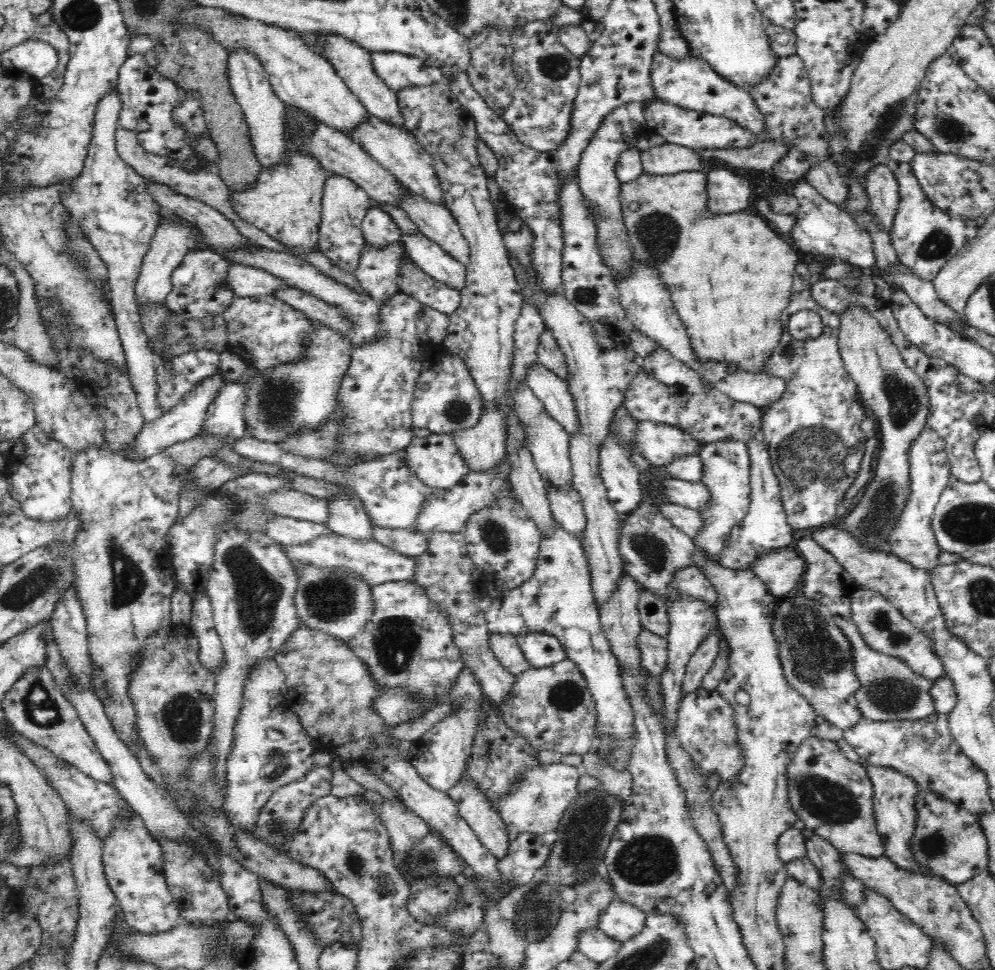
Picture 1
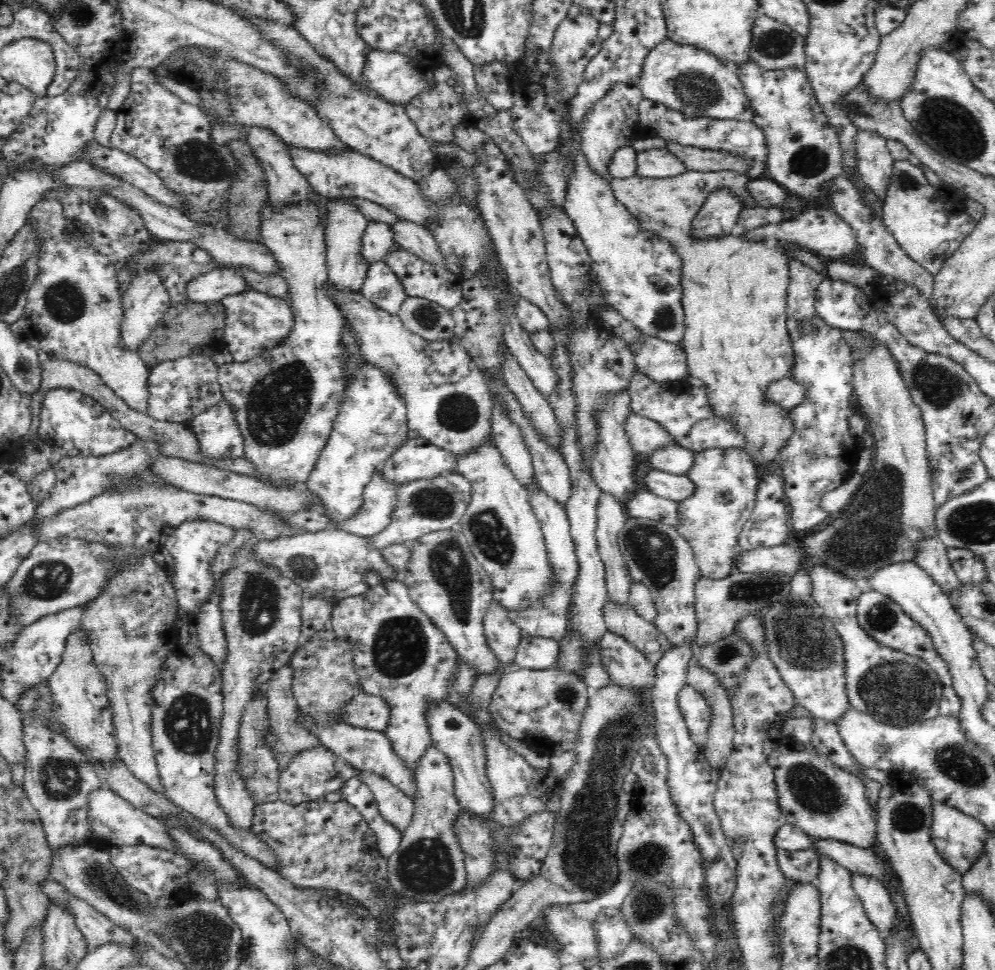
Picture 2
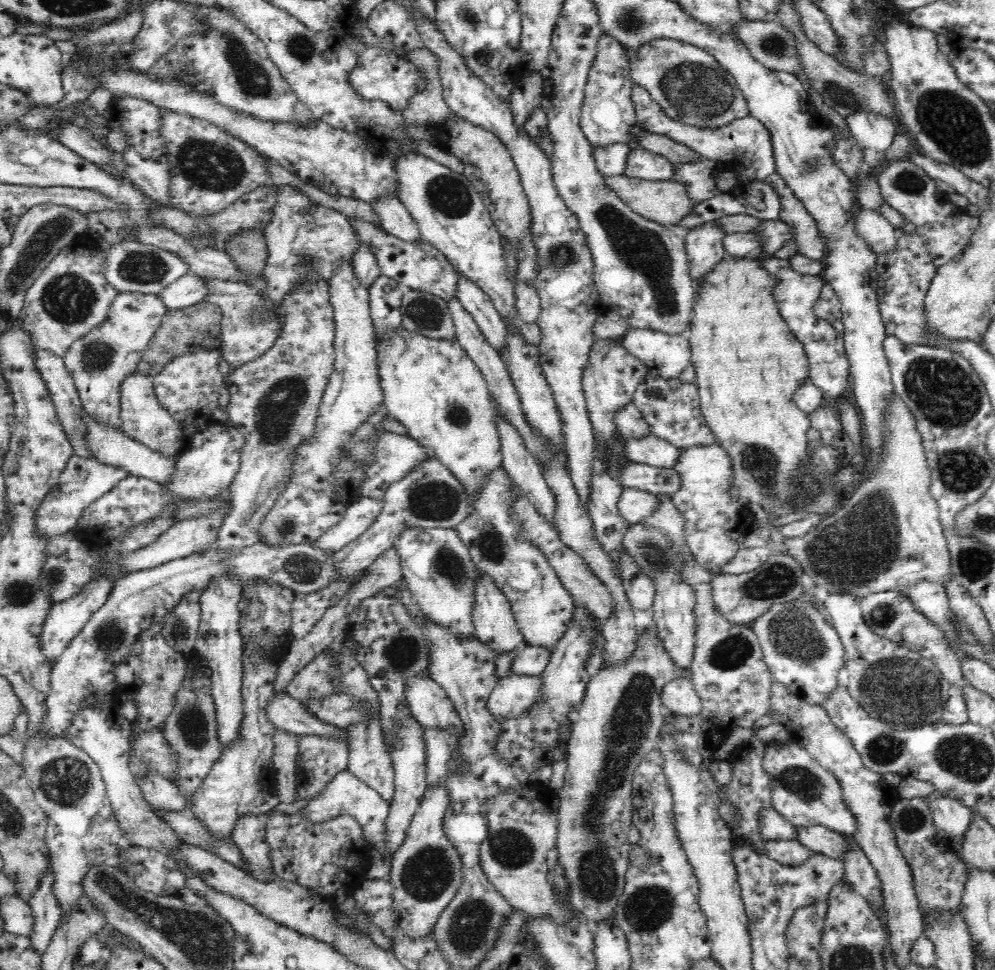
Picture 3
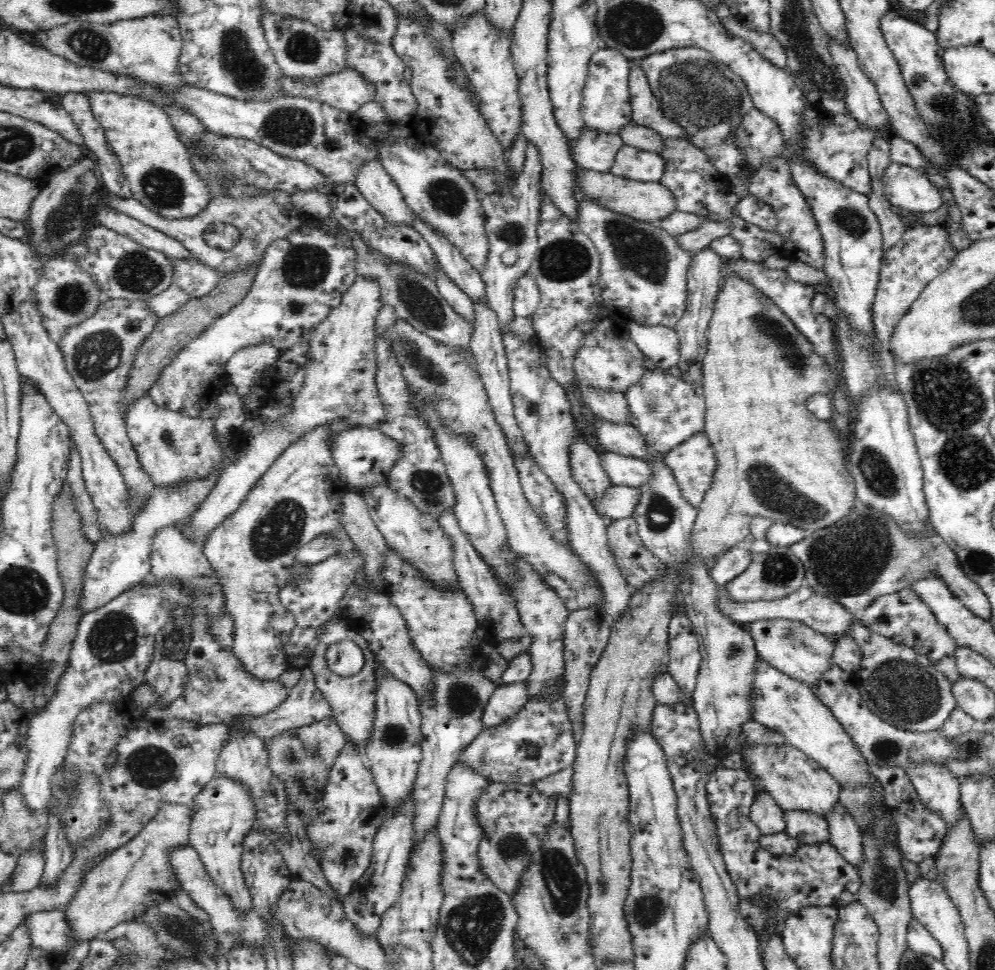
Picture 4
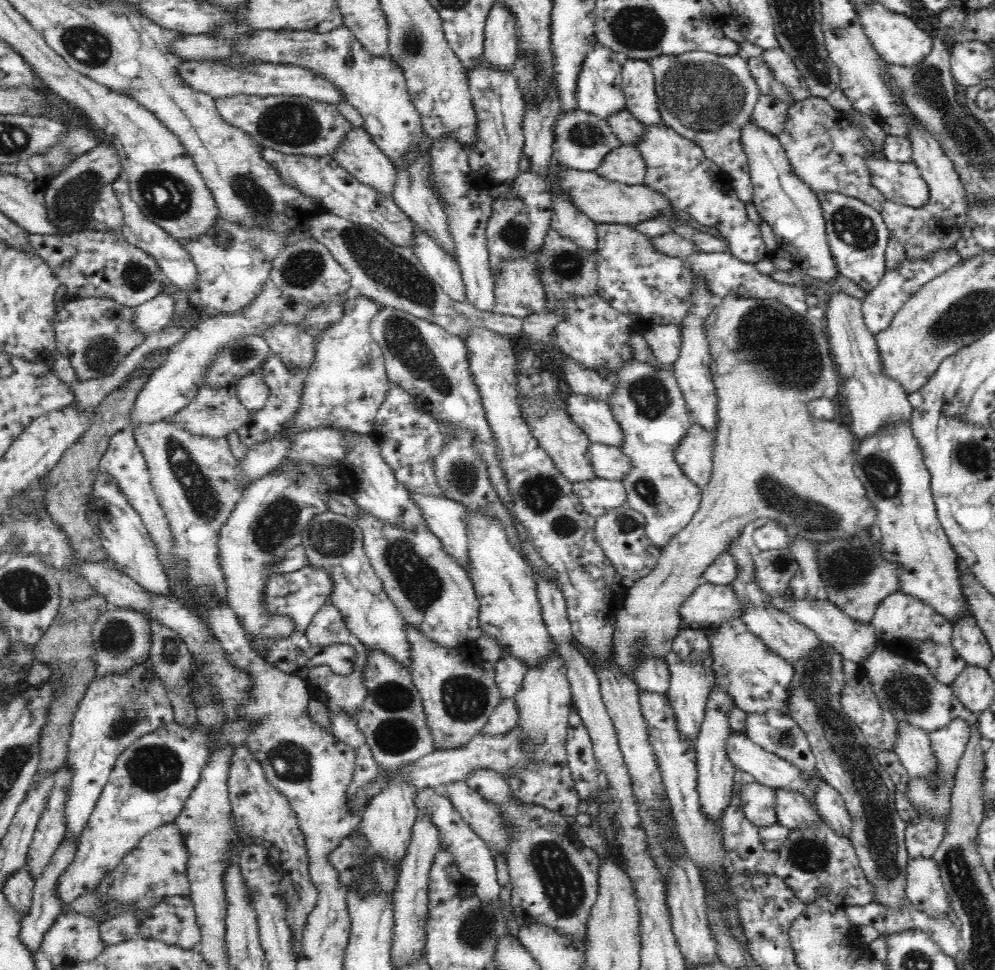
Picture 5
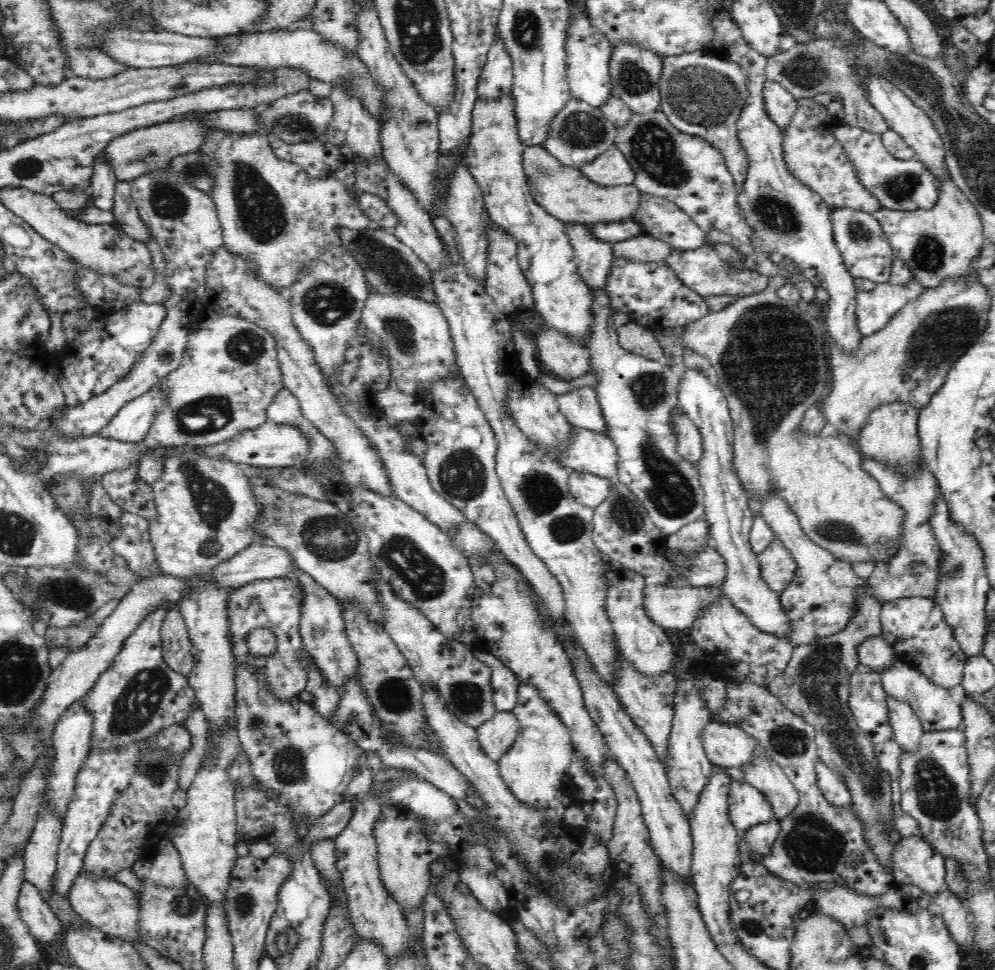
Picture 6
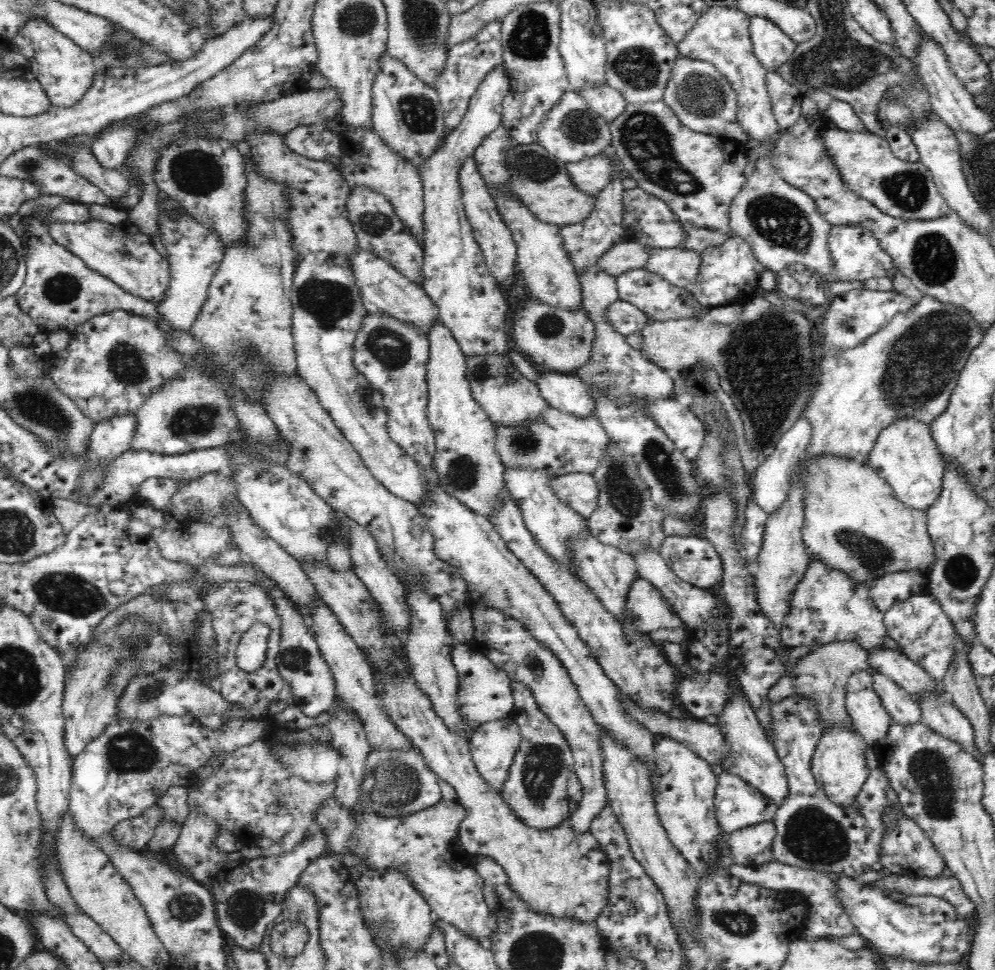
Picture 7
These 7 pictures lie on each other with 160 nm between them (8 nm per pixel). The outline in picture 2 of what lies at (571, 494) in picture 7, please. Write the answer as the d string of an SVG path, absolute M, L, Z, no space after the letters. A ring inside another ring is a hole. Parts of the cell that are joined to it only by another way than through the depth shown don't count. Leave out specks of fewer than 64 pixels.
M641 491L625 503L625 511L630 517L660 521L674 527L680 524L680 503L675 500L656 496L650 491Z

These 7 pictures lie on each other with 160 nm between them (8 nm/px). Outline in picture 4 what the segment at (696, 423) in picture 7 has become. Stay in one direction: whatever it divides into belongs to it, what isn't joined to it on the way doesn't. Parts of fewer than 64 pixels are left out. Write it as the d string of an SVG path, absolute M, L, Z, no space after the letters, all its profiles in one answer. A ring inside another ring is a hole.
M703 432L675 446L664 459L673 472L682 496L698 510L704 494L711 488L716 457L711 440Z

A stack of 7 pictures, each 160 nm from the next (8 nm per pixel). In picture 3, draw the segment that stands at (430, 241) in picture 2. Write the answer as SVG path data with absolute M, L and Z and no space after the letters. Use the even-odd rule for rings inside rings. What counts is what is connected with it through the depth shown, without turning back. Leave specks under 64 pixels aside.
M388 194L370 204L374 205L376 215L380 218L381 228L387 234L410 243L424 242L421 239L418 223L414 221L398 195Z

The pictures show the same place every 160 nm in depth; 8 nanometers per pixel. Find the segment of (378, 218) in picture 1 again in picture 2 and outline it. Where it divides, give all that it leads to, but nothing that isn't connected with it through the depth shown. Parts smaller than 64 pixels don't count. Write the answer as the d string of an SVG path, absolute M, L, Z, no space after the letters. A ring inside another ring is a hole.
M374 220L368 222L365 234L362 236L362 255L369 266L374 262L380 262L396 249L393 235L391 224Z

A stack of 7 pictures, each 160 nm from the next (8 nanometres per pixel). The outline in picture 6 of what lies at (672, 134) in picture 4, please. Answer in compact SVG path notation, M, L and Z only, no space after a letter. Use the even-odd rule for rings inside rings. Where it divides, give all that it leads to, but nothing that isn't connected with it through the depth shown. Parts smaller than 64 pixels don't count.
M616 44L610 58L612 94L619 96L636 114L648 114L658 110L661 103L659 89L662 74L662 56L653 50L644 50L635 44Z

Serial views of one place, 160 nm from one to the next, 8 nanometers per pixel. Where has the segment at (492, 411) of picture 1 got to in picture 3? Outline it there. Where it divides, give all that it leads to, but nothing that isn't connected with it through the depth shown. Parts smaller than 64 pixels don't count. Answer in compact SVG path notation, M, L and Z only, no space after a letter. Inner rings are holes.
M503 465L497 466L488 475L488 480L482 484L471 506L471 513L455 528L464 544L470 549L472 560L485 572L495 585L507 596L512 612L525 643L548 647L553 651L555 644L562 638L563 632L571 623L575 604L570 591L562 585L554 568L548 563L544 553L530 541L522 539L522 525L514 519L514 500L516 500L515 483L509 479Z

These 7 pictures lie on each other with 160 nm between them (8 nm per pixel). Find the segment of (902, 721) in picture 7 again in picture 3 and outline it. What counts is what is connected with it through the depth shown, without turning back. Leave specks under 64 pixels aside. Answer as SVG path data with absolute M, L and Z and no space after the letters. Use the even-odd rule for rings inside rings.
M939 790L924 799L933 815L936 838L953 853L961 852L964 836L975 818L973 810Z

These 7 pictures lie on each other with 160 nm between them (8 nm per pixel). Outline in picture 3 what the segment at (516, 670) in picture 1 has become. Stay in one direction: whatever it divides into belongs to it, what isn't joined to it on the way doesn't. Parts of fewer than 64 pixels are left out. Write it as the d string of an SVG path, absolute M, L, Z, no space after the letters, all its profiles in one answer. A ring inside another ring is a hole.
M483 571L480 572L480 580L476 584L474 592L474 610L472 610L472 622L474 623L475 636L488 648L498 654L519 649L525 639L517 627L514 613L507 596L495 585L495 582Z

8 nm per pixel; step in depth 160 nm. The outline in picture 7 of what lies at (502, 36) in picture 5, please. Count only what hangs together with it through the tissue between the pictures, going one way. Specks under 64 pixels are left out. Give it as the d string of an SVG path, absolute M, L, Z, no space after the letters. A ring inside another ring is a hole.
M497 64L479 84L460 124L442 141L437 151L418 170L423 182L424 286L439 310L439 320L449 328L466 357L504 356L510 352L511 336L506 329L508 303L490 275L482 249L465 214L461 197L460 168L485 136L502 124L503 100L508 94L509 77L504 64Z

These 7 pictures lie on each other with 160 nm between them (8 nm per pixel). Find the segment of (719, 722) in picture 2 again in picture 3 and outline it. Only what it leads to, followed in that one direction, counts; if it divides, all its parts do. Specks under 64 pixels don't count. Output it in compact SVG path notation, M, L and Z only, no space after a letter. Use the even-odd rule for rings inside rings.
M652 621L644 628L644 634L636 640L636 650L626 662L602 668L591 676L582 700L580 718L573 724L568 739L565 783L556 794L559 798L559 826L553 854L569 882L567 902L595 924L601 920L612 920L618 899L624 892L628 858L633 847L628 838L633 825L633 774L644 758L656 750L657 738L664 726L661 695L665 685L678 678L692 681L692 671L680 669L674 664L661 644L657 626Z

